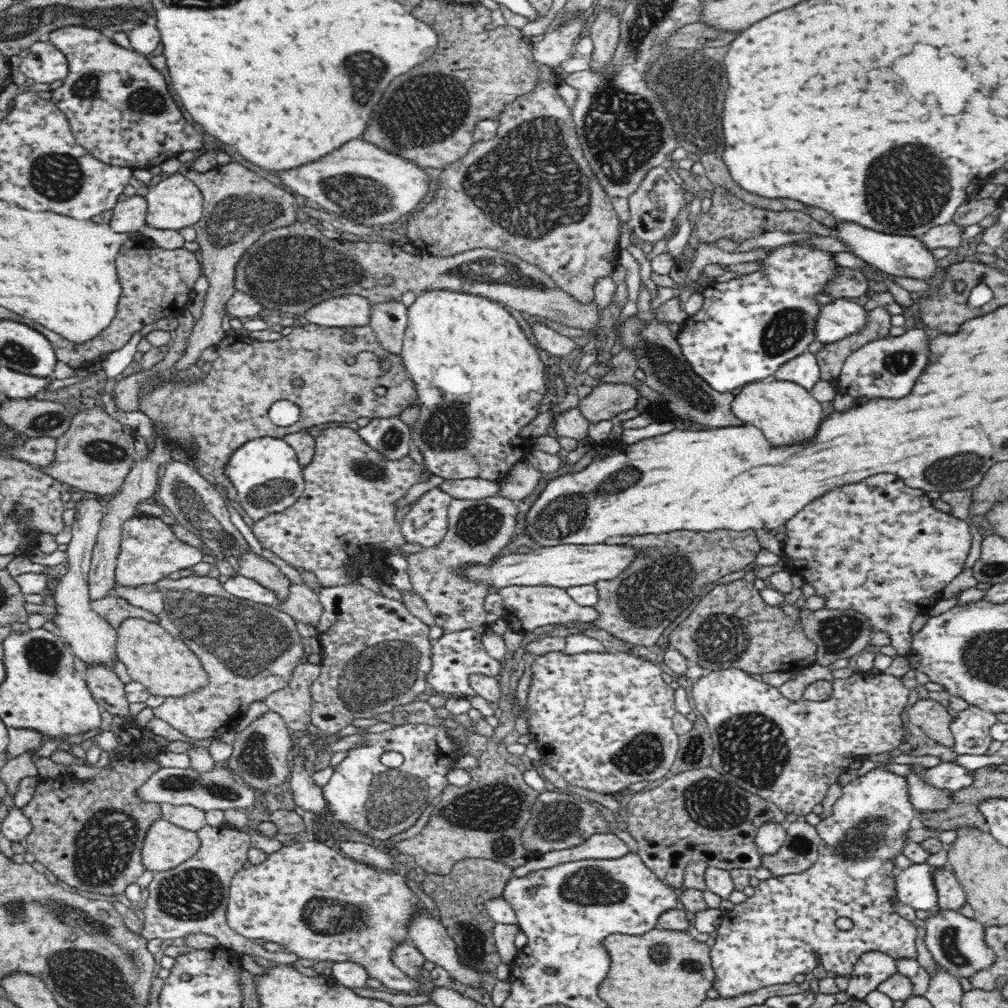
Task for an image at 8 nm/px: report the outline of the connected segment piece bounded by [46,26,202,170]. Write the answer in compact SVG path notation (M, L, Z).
M66 26L46 37L67 58L69 73L63 84L52 90L51 101L65 114L80 146L94 158L112 166L150 169L184 150L198 150L202 136L184 119L172 99L164 76L148 63L148 58L131 48L121 48L108 36L83 26Z

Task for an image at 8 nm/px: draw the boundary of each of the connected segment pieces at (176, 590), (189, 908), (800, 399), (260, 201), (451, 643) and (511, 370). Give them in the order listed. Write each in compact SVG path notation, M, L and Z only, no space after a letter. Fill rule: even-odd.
M189 575L177 580L162 578L156 584L146 584L140 588L122 588L114 584L120 597L158 615L158 623L171 635L185 642L204 665L209 682L200 693L167 697L162 706L153 710L156 717L182 734L200 740L217 739L222 733L234 730L252 702L265 701L268 694L288 686L292 670L300 663L298 659L303 653L301 636L296 630L296 621L291 616L278 612L276 607L231 596L224 589L222 581L222 577Z
M206 824L197 830L200 848L186 862L164 872L153 871L153 879L148 885L148 898L144 908L145 923L139 937L173 939L184 937L189 932L204 932L215 936L219 944L238 954L260 957L279 964L295 963L298 955L292 952L269 952L252 939L234 932L225 921L225 908L229 901L229 886L233 874L244 868L248 850L252 848L246 831L230 826Z
M762 379L741 386L740 392L732 399L731 411L744 424L757 426L768 442L787 445L809 439L816 432L823 419L820 403L800 383Z
M240 163L218 164L205 173L190 168L186 172L186 177L200 187L203 195L203 214L193 228L196 231L195 240L202 249L203 275L210 281L210 288L204 300L202 315L185 340L186 348L171 366L174 376L186 372L194 364L200 364L202 351L210 346L216 347L225 338L225 331L221 326L222 318L226 314L225 306L237 291L235 288L237 265L248 248L264 234L299 221L298 197Z
M490 624L483 629L466 629L445 631L444 634L432 641L431 672L428 674L427 682L438 692L445 692L457 697L476 696L468 685L470 674L484 674L485 676L496 676L503 672L500 660L494 660L484 648L482 638L483 632L490 629Z
M444 288L423 290L415 295L414 302L407 307L407 330L404 332L401 357L404 368L411 375L410 379L416 385L417 400L422 403L420 416L418 416L413 434L411 434L412 440L422 451L424 463L432 475L442 476L445 479L484 478L498 481L508 475L516 462L525 460L525 456L532 451L531 438L522 438L517 435L517 432L521 430L524 424L532 420L544 405L547 393L546 387L544 387L543 364L538 357L537 348L530 343L528 336L522 332L518 320L508 311L507 306L484 296L464 291Z

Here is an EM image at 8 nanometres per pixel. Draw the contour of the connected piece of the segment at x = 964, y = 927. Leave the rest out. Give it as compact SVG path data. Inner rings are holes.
M937 907L926 917L923 930L925 945L943 970L956 970L960 976L968 978L975 970L987 967L994 961L994 953L983 941L984 926L976 918L970 919L957 910Z

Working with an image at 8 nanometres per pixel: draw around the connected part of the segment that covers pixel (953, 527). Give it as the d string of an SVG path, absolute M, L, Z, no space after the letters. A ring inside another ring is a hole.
M876 474L862 480L860 484L850 484L850 486L840 486L834 488L820 498L807 504L798 514L789 518L784 524L785 538L782 541L781 552L782 558L787 558L785 565L786 572L791 575L796 574L804 580L806 584L810 584L814 588L814 595L824 599L823 608L826 610L855 610L863 614L870 623L870 630L873 633L879 632L887 634L890 638L890 644L897 650L898 654L905 656L910 652L913 636L910 634L910 624L914 622L916 616L920 614L928 614L932 607L942 599L942 590L954 580L954 577L962 572L964 560L972 548L972 534L970 533L970 525L950 512L944 513L932 507L932 500L927 497L924 490L918 490L906 486L897 476L892 474ZM884 616L893 618L892 622L884 619Z

